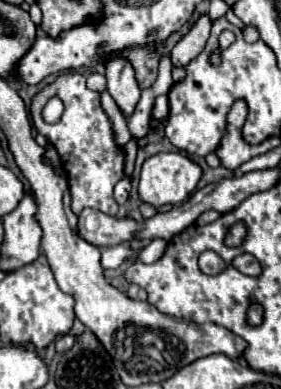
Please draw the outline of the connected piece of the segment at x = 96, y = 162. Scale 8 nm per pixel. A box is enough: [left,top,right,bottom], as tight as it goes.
[29,72,125,214]

